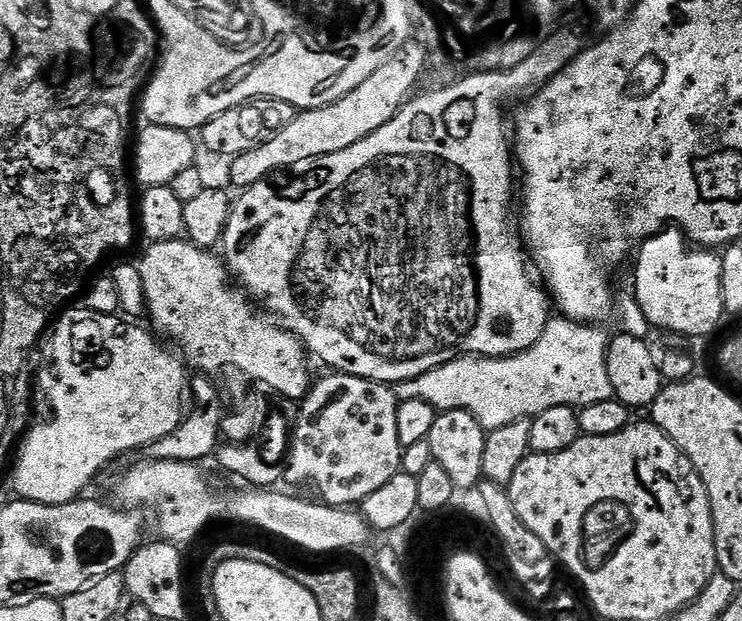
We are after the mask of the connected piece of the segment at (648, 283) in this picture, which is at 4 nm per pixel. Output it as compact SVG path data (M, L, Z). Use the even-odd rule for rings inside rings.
M668 226L639 245L634 299L646 322L661 333L708 336L726 316L720 297L722 262L715 251L693 246L679 227Z

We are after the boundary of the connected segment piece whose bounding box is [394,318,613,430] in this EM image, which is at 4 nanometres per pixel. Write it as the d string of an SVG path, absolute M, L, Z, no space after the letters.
M567 318L549 319L544 333L538 338L538 342L534 342L532 348L527 348L525 352L519 352L513 356L459 356L457 360L446 362L442 366L438 366L434 370L430 370L426 374L422 374L413 380L404 380L401 384L395 385L394 391L396 399L417 400L418 402L430 402L430 406L436 408L437 413L449 412L450 410L466 410L478 420L485 430L493 428L501 428L502 426L510 426L510 422L518 422L531 417L542 414L542 410L550 410L554 406L566 406L567 408L582 409L590 406L594 402L602 402L603 400L613 399L612 383L610 382L610 374L608 373L608 346L610 343L609 333L604 333L600 326L593 326L583 322L577 322Z

